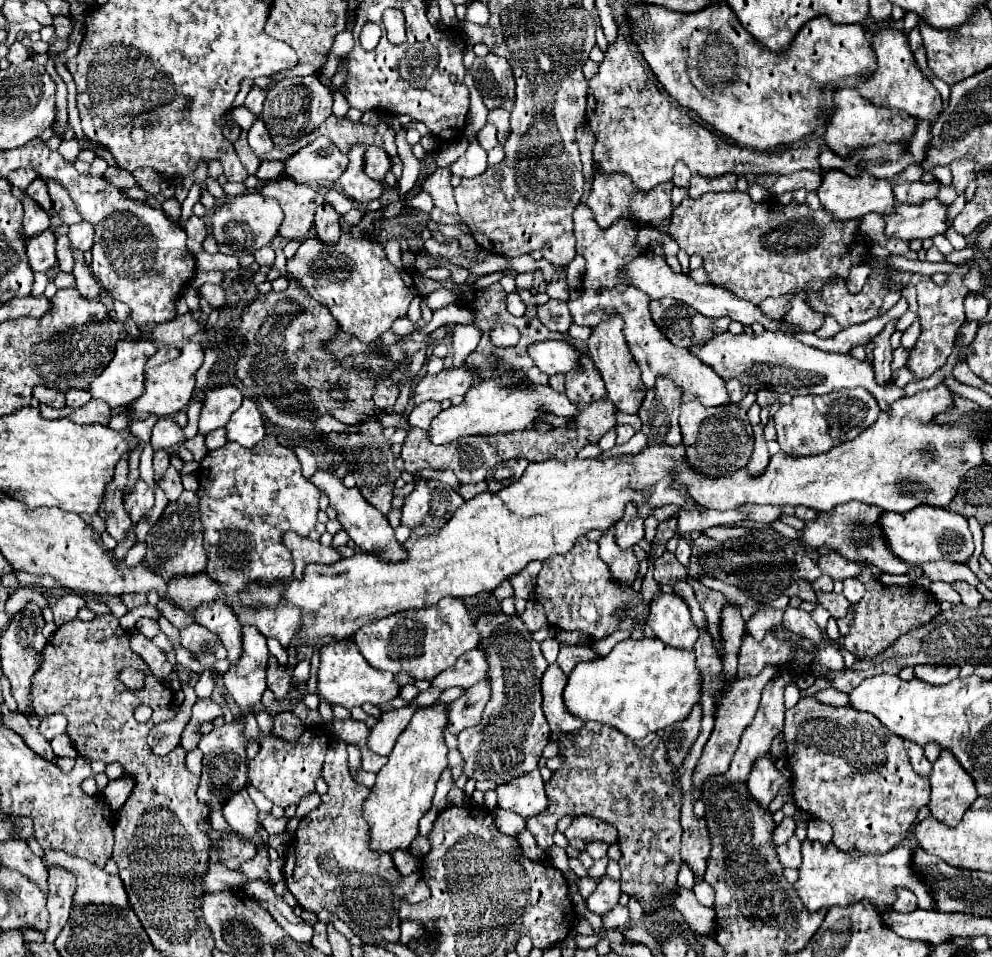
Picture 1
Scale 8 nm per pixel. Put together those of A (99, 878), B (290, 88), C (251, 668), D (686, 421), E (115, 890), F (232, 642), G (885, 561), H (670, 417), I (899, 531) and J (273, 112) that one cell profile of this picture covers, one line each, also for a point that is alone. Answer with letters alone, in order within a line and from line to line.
A E
B J
C
D
F
G
H
I

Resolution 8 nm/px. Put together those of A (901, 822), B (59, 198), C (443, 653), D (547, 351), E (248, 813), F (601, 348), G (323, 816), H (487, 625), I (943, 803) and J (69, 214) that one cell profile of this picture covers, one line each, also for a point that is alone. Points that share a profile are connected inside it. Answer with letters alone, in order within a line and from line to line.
A
B J
C
D
E
F
G
H
I

